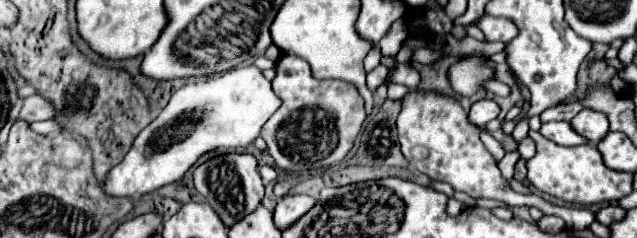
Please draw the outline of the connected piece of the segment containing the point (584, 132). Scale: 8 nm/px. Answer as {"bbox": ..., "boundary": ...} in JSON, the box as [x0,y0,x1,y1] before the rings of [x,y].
{"bbox":[570,111,608,143],"boundary":[[[580,111],[580,115],[576,115],[572,121],[570,121],[572,129],[582,135],[584,139],[588,139],[590,143],[598,143],[600,139],[606,137],[608,133],[608,117],[604,113],[598,113],[598,111]]]}

